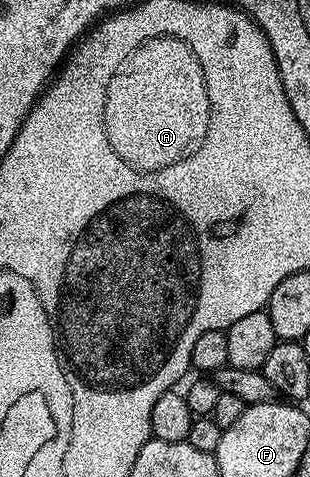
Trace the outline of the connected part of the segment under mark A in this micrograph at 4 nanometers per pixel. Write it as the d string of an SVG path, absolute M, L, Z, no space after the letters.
M164 36L144 42L119 66L107 86L104 124L116 154L138 171L160 171L197 152L209 127L209 95L204 71L192 47L181 39Z

